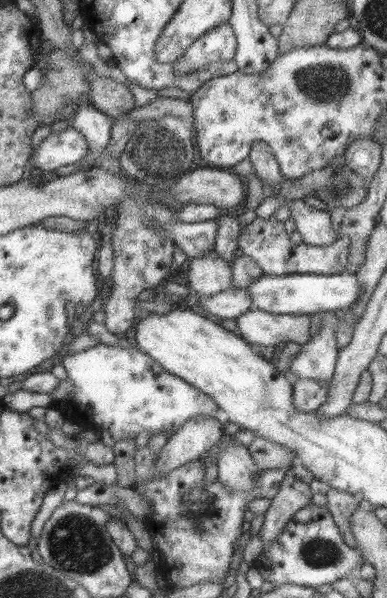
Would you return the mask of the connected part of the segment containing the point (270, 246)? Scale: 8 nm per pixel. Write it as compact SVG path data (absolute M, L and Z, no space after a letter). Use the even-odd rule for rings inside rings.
M255 218L249 224L240 228L237 247L242 254L254 260L265 275L284 274L324 274L334 275L345 270L348 263L349 238L339 235L329 246L308 246L307 244L293 244L284 224L277 219L263 220Z

